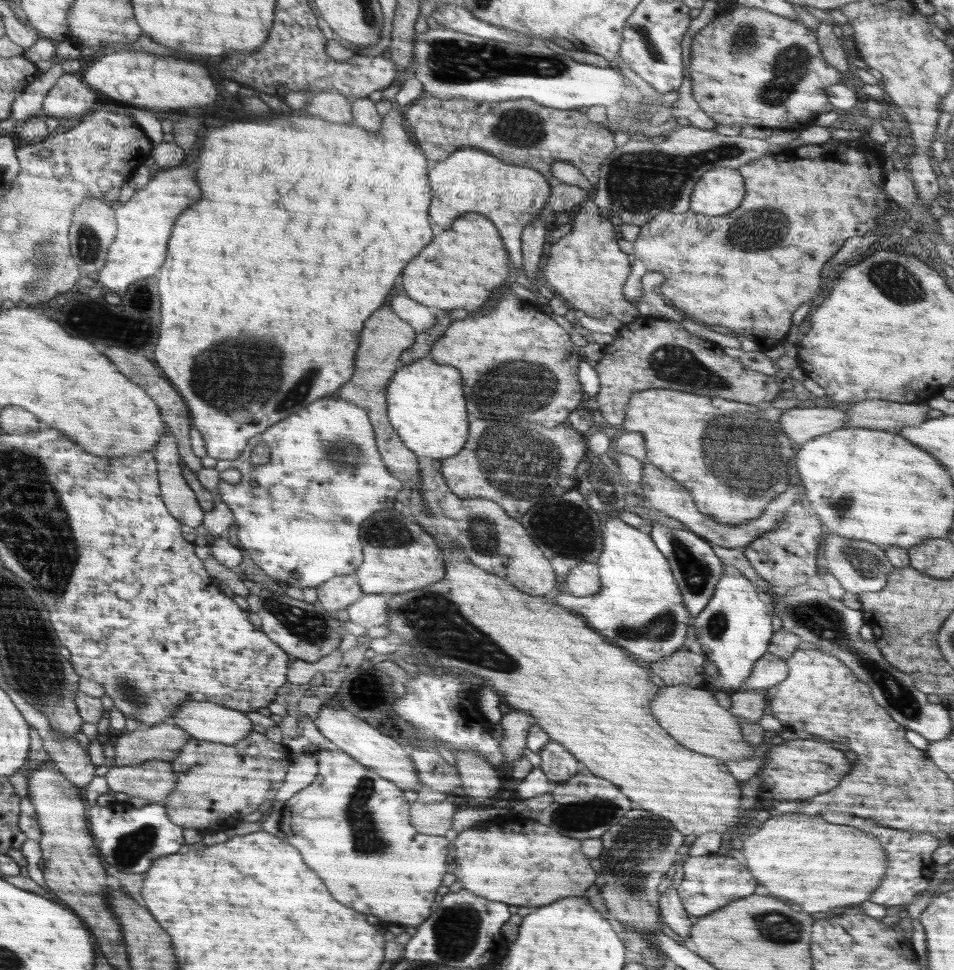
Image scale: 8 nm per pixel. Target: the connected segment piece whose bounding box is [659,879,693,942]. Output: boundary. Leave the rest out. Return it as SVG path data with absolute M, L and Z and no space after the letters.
M672 879L668 889L660 895L659 907L664 922L666 922L678 936L681 936L688 942L691 938L691 928L693 924L690 919L688 919L689 914L684 910L680 902L677 889L673 887Z

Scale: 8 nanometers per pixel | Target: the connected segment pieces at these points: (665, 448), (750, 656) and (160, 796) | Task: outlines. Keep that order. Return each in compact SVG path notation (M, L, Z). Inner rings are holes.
M658 388L636 392L631 396L624 422L620 427L642 435L648 452L646 458L669 478L677 480L690 491L696 508L702 515L720 524L736 525L758 519L764 509L788 486L797 486L797 471L792 471L792 460L796 456L794 446L781 427L780 417L783 416L783 411L768 405L746 404L725 398ZM738 436L742 436L744 440L740 442ZM732 444L742 444L744 448L730 448Z
M723 564L722 578L716 585L709 603L692 620L698 642L708 660L716 666L718 674L708 678L707 687L729 693L739 690L752 672L754 663L768 653L774 634L770 605L760 597L756 585L736 567Z
M152 759L140 764L111 766L106 772L106 782L112 792L124 792L130 798L143 798L151 804L161 804L176 787L175 770L169 761Z

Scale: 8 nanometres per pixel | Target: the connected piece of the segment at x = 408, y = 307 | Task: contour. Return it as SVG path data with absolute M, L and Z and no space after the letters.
M403 291L394 296L391 308L401 319L411 324L417 333L429 330L437 323L436 314L428 305L411 300Z

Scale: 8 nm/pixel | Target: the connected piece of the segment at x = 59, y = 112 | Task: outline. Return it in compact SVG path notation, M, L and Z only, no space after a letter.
M64 73L52 85L52 88L44 97L41 114L44 118L55 116L56 118L70 118L74 114L84 114L93 110L96 104L96 92L88 90L89 86L82 84L80 78L72 73Z

